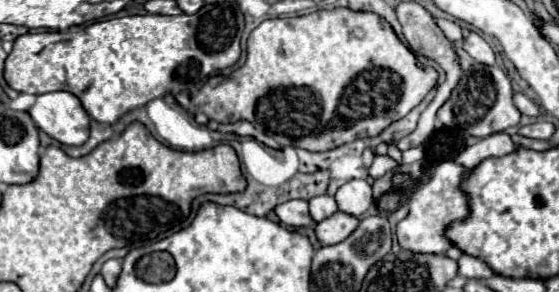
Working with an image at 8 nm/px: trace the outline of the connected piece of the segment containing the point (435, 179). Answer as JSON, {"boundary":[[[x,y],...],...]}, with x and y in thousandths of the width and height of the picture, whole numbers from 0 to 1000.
{"boundary":[[[792,551],[782,572],[778,599],[732,675],[732,729],[710,771],[710,818],[717,853],[739,866],[796,866],[807,846],[807,825],[796,812],[800,777],[810,757],[832,757],[839,743],[839,668],[825,640],[839,599],[843,579],[814,551]]]}

